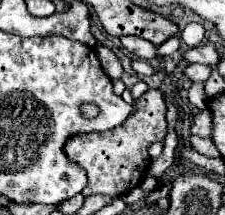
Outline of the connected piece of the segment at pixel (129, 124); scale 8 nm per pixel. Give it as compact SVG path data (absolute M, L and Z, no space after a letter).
M147 90L139 100L133 102L133 110L129 118L107 130L97 134L81 134L73 136L65 144L67 156L77 162L87 172L87 186L81 190L81 194L93 196L93 194L105 194L105 196L121 196L129 192L131 188L139 186L145 178L145 170L149 168L149 146L155 142L163 142L167 134L165 124L165 100L161 90Z

